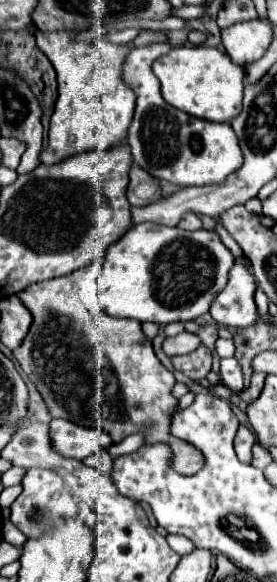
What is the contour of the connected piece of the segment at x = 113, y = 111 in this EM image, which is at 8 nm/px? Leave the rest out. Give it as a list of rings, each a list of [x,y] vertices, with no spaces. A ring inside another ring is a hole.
[[[35,32],[35,40],[39,50],[51,60],[57,82],[59,82],[59,98],[55,102],[55,112],[51,116],[51,130],[49,130],[49,148],[43,150],[43,164],[57,164],[73,154],[87,152],[87,150],[105,150],[117,146],[127,140],[127,128],[133,118],[135,110],[135,94],[131,86],[123,80],[123,64],[133,46],[129,44],[111,44],[105,40],[85,42],[77,40],[81,32]]]

